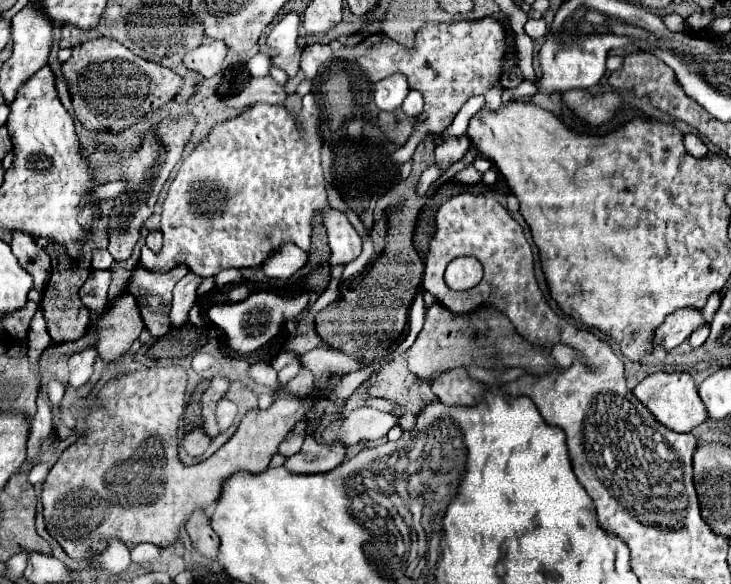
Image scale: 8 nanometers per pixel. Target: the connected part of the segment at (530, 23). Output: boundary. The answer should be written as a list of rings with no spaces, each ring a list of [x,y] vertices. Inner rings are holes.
[[[528,19],[524,25],[524,31],[528,37],[538,39],[547,32],[547,24],[544,19]]]

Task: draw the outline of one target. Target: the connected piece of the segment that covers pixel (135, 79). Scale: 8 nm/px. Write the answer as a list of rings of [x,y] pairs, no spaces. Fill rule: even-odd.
[[[108,37],[72,47],[70,59],[62,65],[62,75],[66,79],[78,121],[92,133],[110,131],[114,135],[134,125],[136,119],[148,117],[174,101],[184,81],[172,69],[150,63]]]

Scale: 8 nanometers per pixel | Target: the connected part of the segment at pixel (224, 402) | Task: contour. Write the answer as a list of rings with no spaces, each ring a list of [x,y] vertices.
[[[220,399],[218,401],[218,407],[216,407],[216,421],[218,421],[218,427],[220,427],[220,433],[222,431],[226,431],[230,425],[232,425],[232,421],[234,421],[234,417],[236,417],[236,405],[232,403],[232,401],[228,401],[228,399]]]

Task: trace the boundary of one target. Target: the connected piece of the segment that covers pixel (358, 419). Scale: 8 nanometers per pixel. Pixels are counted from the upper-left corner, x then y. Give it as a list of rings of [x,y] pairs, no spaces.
[[[360,407],[350,411],[346,417],[332,421],[324,431],[322,443],[342,441],[346,445],[356,445],[358,441],[374,441],[388,433],[390,427],[398,425],[398,417],[394,413],[384,413],[370,407]]]

